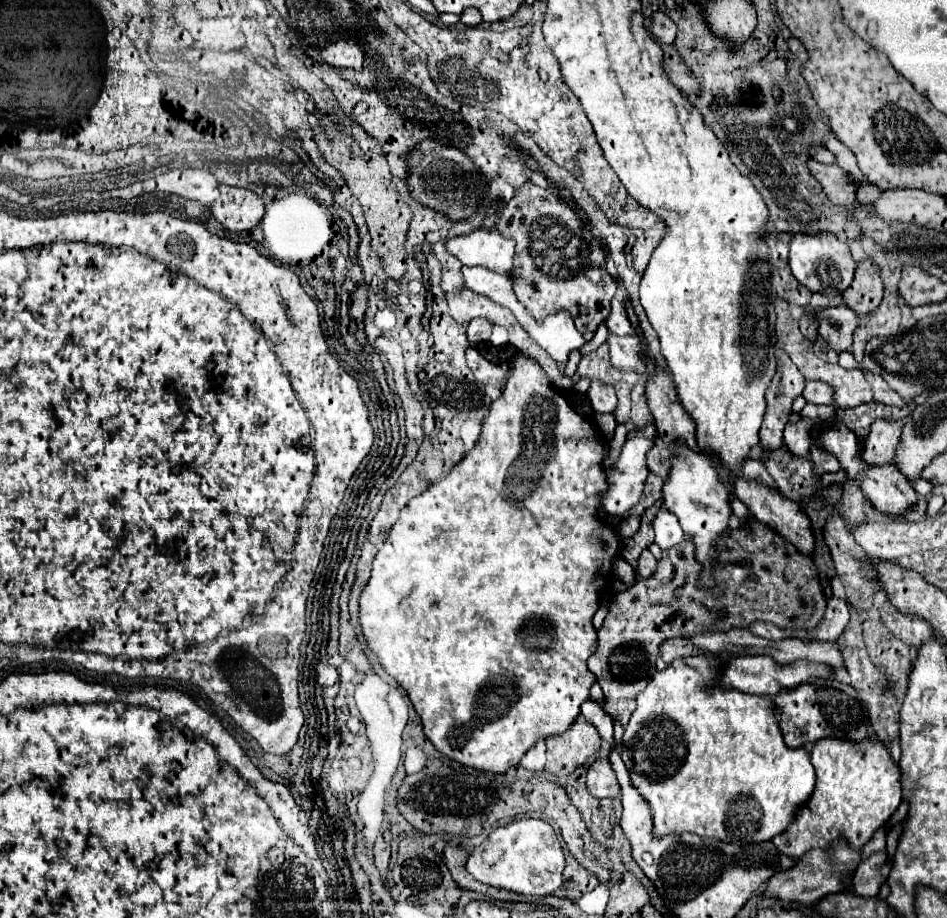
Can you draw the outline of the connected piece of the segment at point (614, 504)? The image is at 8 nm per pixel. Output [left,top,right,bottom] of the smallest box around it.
[601,426,655,518]

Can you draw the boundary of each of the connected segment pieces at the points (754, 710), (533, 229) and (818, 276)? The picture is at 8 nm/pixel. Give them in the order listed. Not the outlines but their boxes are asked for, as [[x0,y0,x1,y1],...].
[[621,656,815,846],[497,182,617,334],[789,234,855,296]]

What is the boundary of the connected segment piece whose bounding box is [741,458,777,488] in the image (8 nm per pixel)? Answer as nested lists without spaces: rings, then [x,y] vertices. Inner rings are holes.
[[[747,458],[745,466],[743,466],[743,470],[741,470],[741,476],[747,478],[747,480],[761,482],[761,484],[765,484],[765,486],[769,486],[769,488],[777,488],[777,486],[775,486],[775,480],[769,476],[769,472],[765,470],[765,466],[763,466],[761,460],[751,460],[751,458]]]

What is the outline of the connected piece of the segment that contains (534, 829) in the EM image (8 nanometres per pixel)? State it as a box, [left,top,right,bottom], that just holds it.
[465,818,565,896]

